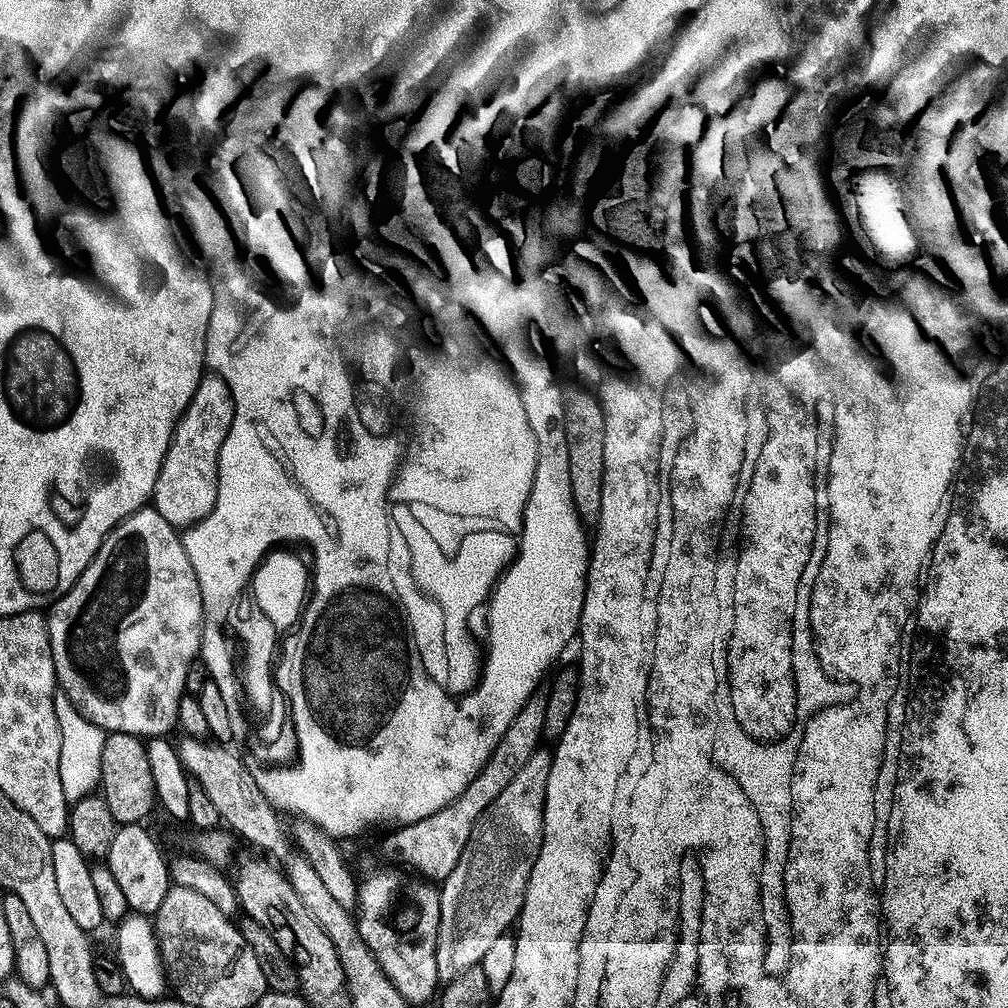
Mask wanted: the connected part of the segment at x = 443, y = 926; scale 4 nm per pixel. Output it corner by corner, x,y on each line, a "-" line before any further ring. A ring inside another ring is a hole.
535,762
529,763
520,769
520,772
514,774
514,778
510,779
510,784
493,800
492,805
486,806
482,810
482,814
478,819
474,820
472,829
468,839
466,839
465,848
461,852
461,857
455,863
454,868
439,885
440,893
440,925
438,926
438,934
436,935
436,961
438,962
438,974
441,981
447,982
453,980
462,974
462,970
466,970
474,964
479,964
486,950
493,945
494,940
500,935
507,933
520,919
520,911
524,905
524,891
528,885
528,879
532,873
534,862
540,853
540,843
542,842
542,834
544,833
544,781
546,779
542,768
539,768

